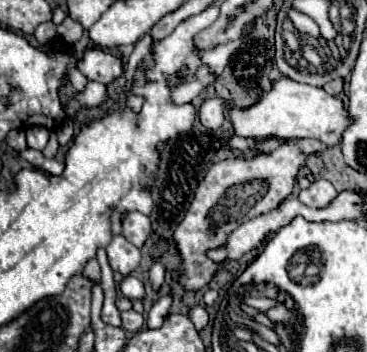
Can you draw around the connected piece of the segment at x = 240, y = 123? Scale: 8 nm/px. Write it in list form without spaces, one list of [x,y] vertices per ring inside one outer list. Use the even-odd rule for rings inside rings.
[[[281,75],[271,85],[271,89],[263,91],[263,95],[251,107],[233,105],[229,109],[229,121],[235,129],[235,135],[253,139],[255,143],[263,143],[269,137],[277,137],[277,139],[311,137],[333,147],[341,143],[341,135],[351,119],[341,99],[331,97],[321,87],[295,83],[293,79],[287,79],[285,75]]]

